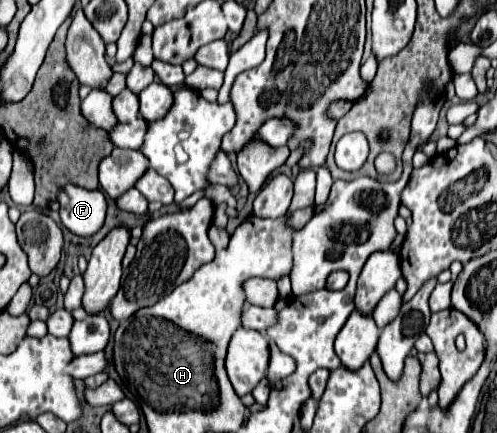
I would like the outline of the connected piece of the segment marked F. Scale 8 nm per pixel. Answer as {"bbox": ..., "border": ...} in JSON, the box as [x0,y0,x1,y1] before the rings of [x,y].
{"bbox":[60,184,106,236],"border":[[[68,184],[60,194],[62,224],[76,236],[94,236],[106,218],[106,200],[100,190],[86,190]]]}

